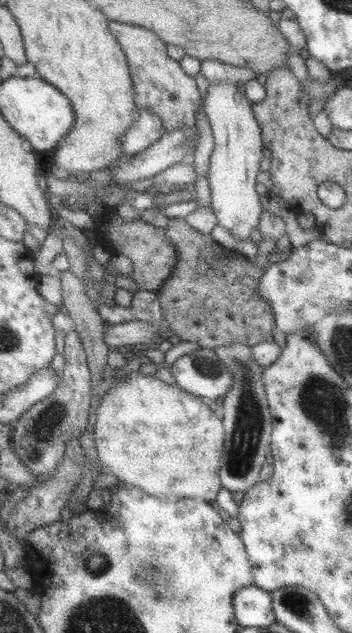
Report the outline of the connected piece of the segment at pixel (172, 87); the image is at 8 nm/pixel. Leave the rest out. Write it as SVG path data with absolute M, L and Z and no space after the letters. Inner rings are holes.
M108 21L109 31L121 44L127 57L127 65L133 78L135 103L139 110L154 111L162 119L164 134L177 128L196 129L195 112L203 109L203 97L199 94L195 78L181 69L180 63L171 59L166 50L166 43L158 34L144 27Z

